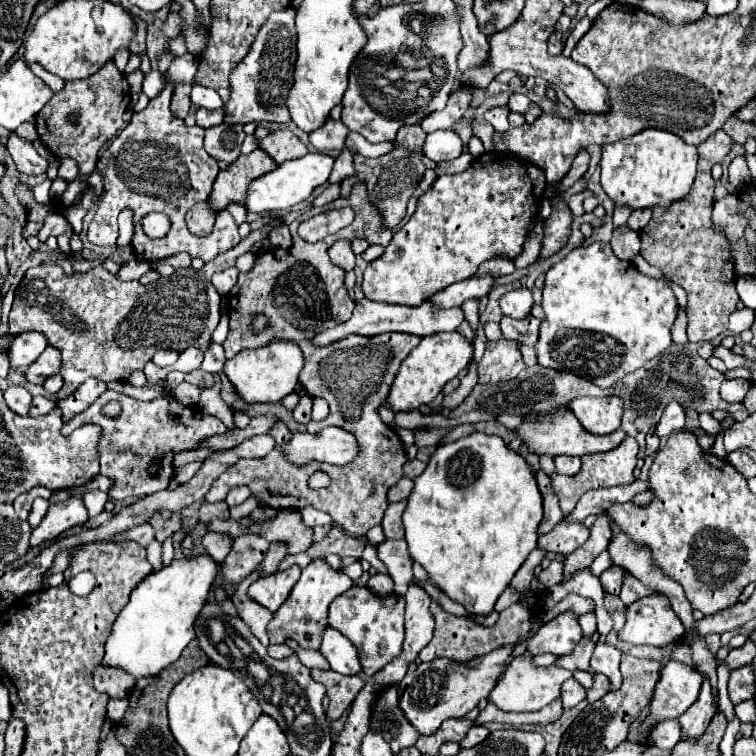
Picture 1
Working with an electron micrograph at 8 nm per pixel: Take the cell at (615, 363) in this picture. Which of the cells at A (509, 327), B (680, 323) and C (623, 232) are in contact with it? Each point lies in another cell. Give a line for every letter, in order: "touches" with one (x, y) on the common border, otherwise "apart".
A: touches (538, 333)
B: touches (672, 325)
C: touches (617, 255)

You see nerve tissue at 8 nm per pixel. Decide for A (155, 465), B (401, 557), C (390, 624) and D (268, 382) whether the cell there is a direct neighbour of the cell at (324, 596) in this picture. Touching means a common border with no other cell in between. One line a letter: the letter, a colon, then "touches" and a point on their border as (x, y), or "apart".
A: apart
B: apart
C: touches (332, 601)
D: apart

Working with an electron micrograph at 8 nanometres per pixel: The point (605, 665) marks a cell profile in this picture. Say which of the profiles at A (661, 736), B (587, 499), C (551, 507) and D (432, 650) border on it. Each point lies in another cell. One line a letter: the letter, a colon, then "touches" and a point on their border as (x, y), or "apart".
A: apart
B: apart
C: apart
D: apart

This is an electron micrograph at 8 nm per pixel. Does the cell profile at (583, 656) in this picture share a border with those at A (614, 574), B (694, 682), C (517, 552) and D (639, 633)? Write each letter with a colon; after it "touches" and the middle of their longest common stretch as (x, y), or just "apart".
A: apart
B: apart
C: apart
D: apart

